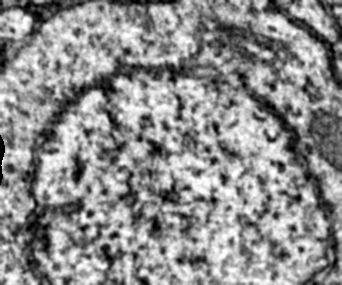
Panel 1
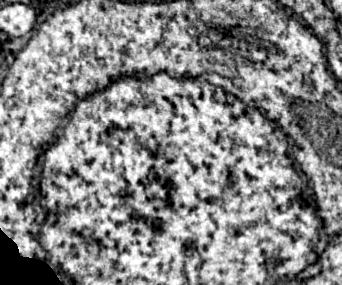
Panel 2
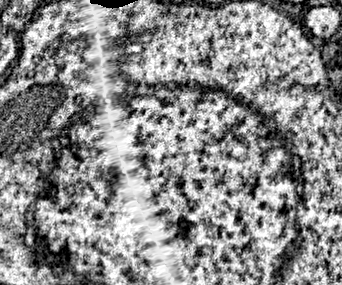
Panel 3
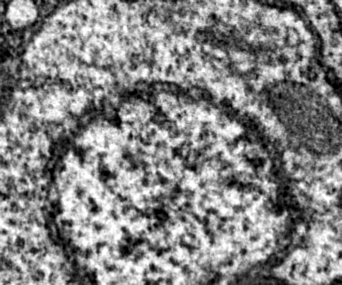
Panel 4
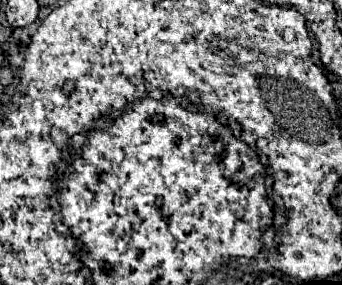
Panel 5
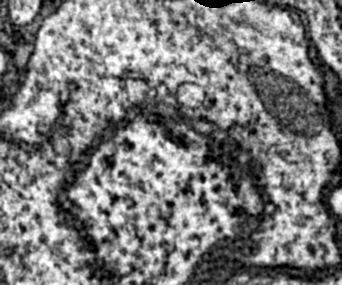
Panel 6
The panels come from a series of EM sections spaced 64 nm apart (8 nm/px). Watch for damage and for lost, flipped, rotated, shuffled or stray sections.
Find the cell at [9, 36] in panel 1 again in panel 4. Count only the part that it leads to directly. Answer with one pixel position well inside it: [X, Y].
[21, 12]

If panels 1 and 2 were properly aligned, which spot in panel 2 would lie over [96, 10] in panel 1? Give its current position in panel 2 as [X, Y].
[96, 10]

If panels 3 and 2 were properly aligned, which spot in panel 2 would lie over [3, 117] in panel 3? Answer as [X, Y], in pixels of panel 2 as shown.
[337, 122]

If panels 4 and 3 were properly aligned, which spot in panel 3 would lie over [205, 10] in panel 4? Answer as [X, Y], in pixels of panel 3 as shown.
[137, 15]

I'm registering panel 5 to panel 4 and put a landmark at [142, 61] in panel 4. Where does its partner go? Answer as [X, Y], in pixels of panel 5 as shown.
[142, 61]

